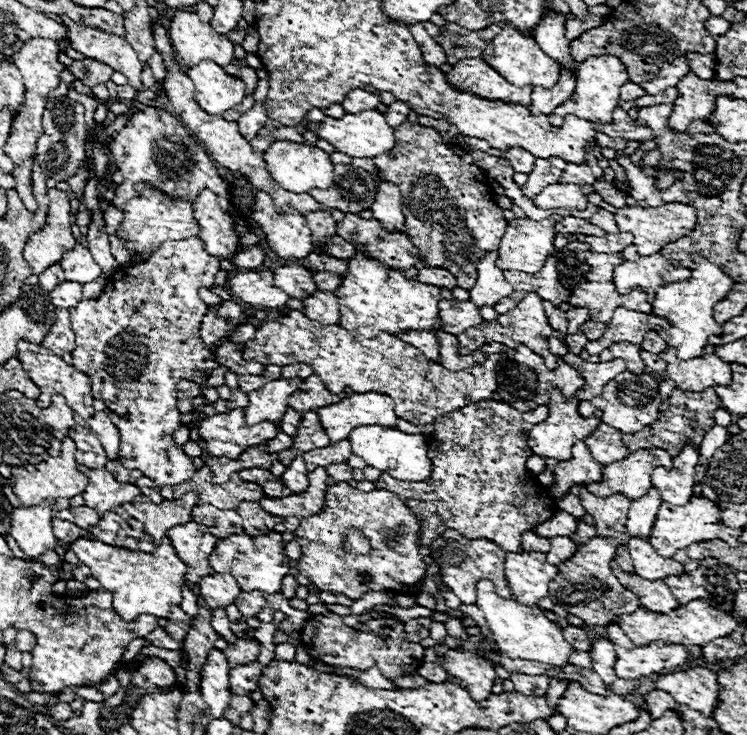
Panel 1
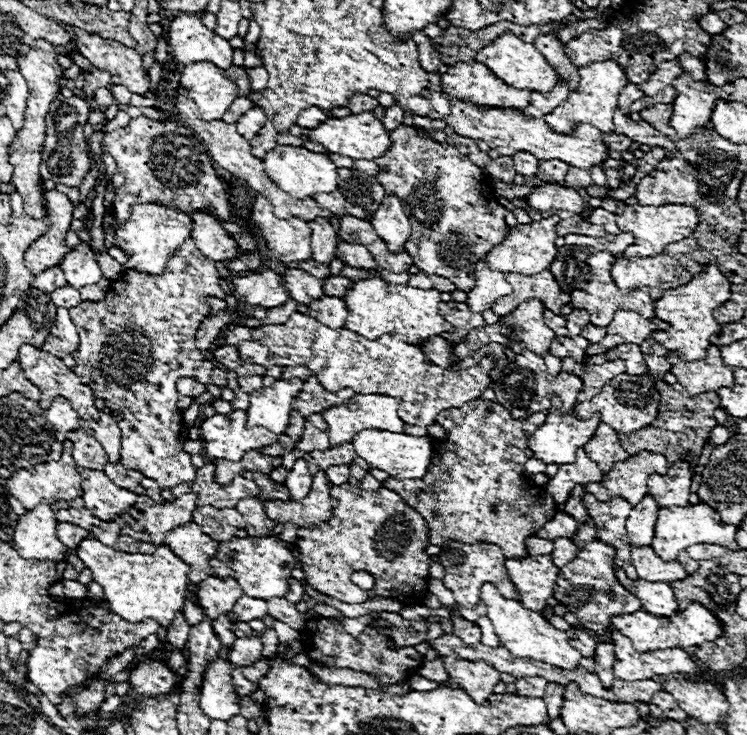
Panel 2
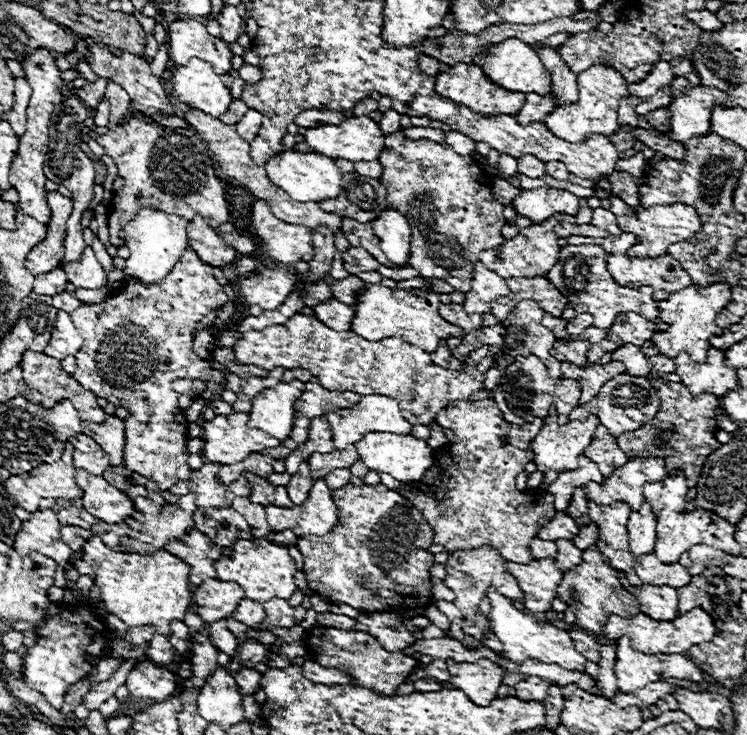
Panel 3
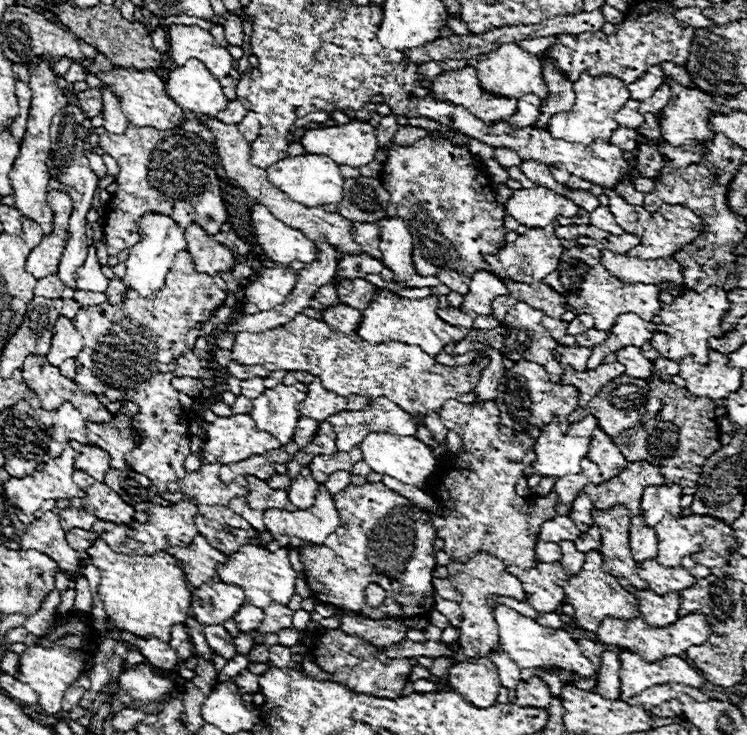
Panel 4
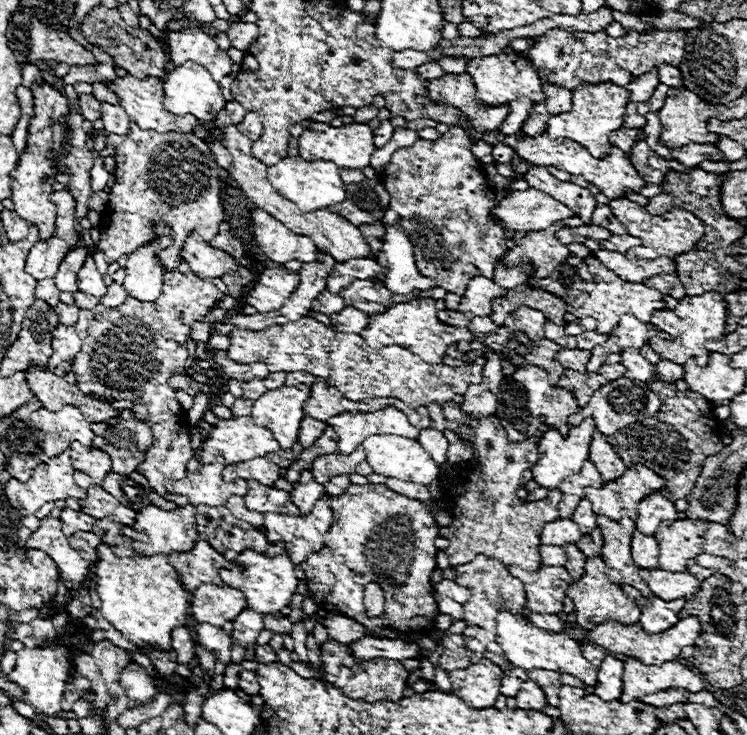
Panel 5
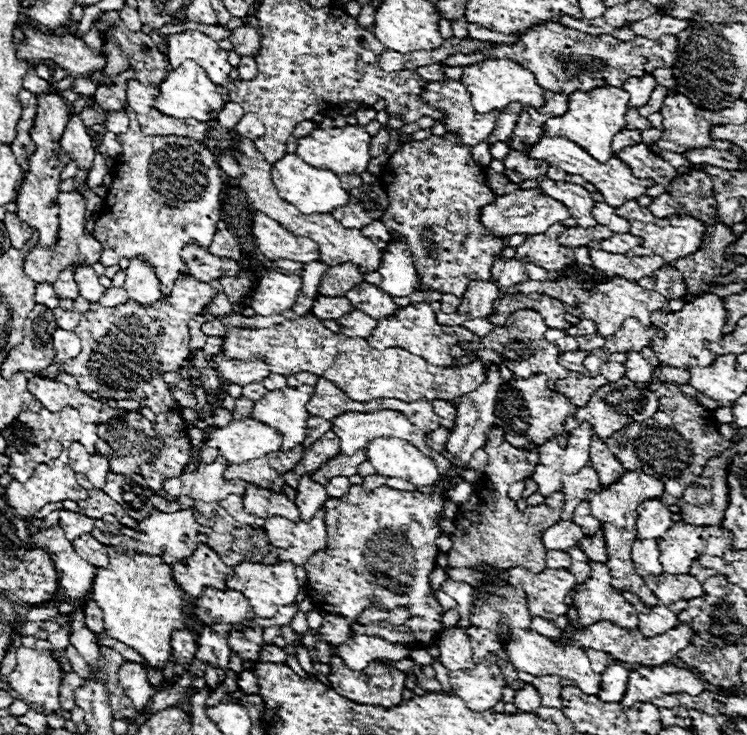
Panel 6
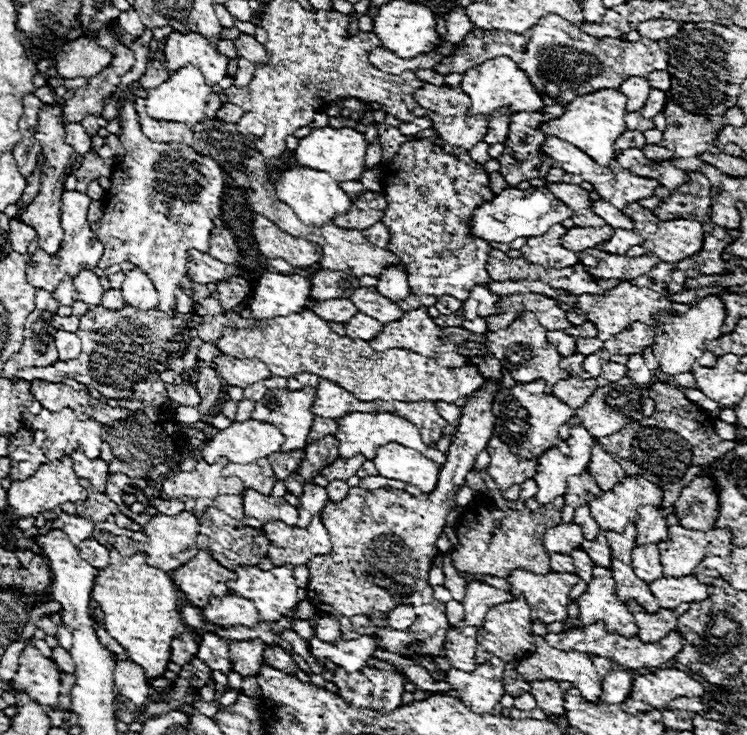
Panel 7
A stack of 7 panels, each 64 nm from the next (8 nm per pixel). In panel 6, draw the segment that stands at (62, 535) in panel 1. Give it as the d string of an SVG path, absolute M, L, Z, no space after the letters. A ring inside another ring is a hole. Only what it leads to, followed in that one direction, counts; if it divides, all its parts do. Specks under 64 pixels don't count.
M84 534L80 536L76 542L74 542L74 548L76 552L88 560L90 564L94 564L96 568L102 568L108 564L108 554L106 554L106 546L100 544L96 538L92 538L90 534Z

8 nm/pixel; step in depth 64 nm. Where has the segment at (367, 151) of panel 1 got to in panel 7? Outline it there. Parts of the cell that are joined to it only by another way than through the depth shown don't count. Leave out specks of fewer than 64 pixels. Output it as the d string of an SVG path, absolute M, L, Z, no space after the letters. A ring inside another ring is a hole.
M318 128L312 130L306 138L300 140L296 152L296 160L304 168L328 172L334 180L346 182L346 180L358 180L360 174L364 172L364 154L366 154L368 144L364 142L364 134L356 132L354 128Z

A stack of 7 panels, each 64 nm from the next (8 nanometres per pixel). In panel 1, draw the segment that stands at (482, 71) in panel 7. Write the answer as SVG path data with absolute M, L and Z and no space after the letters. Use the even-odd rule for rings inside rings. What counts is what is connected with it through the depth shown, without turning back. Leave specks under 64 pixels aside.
M504 26L502 32L488 44L488 48L480 56L488 66L492 66L502 78L506 78L514 86L542 86L542 88L552 88L558 78L560 78L560 66L540 52L536 40L532 36L524 36L512 26Z

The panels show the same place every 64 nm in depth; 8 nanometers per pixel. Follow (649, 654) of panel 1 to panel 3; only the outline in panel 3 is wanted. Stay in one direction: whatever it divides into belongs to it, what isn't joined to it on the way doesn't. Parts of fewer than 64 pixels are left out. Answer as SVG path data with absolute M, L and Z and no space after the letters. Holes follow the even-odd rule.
M620 638L616 642L616 676L618 676L618 688L622 692L634 692L650 682L658 680L690 680L690 682L702 682L702 670L684 654L656 654L646 656L630 648L628 638Z

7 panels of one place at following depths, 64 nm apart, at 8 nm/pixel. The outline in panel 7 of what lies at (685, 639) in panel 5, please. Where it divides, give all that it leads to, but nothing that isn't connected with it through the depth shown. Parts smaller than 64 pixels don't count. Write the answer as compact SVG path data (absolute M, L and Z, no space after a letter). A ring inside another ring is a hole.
M596 622L590 626L582 626L582 628L572 628L566 632L558 632L558 634L546 634L544 636L546 644L552 644L564 652L570 650L578 650L578 652L586 652L590 656L604 656L610 658L612 662L616 662L620 668L624 670L640 670L640 668L660 668L664 662L672 660L680 650L682 650L682 638L678 632L672 632L672 636L666 636L664 640L660 640L660 644L640 644L638 636L634 636L632 640L624 638L624 636L616 636L616 634L608 634L604 624Z

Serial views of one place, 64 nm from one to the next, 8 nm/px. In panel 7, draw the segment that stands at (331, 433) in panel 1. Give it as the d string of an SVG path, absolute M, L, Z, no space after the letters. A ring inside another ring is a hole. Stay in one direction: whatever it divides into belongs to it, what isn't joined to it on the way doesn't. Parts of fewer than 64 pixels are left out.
M354 412L354 414L348 414L344 416L340 422L340 432L336 434L340 446L338 446L338 452L342 458L354 458L358 454L362 454L366 460L374 460L376 456L376 448L378 446L384 446L384 444L390 444L390 442L398 442L402 446L408 446L408 448L414 448L418 452L422 452L424 456L428 456L430 460L434 460L436 464L444 464L446 462L446 454L436 450L436 448L428 448L422 438L420 438L420 432L416 430L416 426L400 416L392 416L390 412L378 412L378 414L360 414L360 412Z

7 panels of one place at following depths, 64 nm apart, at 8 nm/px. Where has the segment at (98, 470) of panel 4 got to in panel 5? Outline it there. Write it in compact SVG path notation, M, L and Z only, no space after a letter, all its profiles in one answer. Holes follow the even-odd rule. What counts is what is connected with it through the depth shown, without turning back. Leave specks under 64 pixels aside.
M80 442L70 444L70 458L72 458L72 468L78 472L88 474L96 486L102 486L104 476L110 472L110 456L102 450L88 450Z

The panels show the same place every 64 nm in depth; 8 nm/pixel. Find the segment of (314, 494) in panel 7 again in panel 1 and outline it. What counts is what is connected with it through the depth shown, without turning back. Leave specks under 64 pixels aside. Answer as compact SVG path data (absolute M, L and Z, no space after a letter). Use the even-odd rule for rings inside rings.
M298 456L284 472L282 476L284 484L288 484L288 488L294 492L294 494L300 494L308 488L308 472L306 472L306 464L304 464L304 458Z

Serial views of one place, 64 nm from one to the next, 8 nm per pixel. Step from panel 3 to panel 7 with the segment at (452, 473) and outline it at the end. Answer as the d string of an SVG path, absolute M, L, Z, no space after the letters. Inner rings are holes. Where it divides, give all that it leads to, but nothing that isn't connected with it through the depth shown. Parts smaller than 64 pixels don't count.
M490 438L485 450L490 454L492 462L487 467L487 473L498 484L500 490L506 490L514 484L522 484L536 474L536 460L516 460L508 446L498 438ZM484 496L474 498L474 502L466 506L458 526L458 548L452 554L454 566L460 572L470 572L480 576L498 576L498 578L508 578L518 568L534 574L548 574L550 556L542 546L542 538L548 528L558 526L562 522L560 520L562 504L564 500L560 498L548 504L548 508L542 506L538 510L500 512Z

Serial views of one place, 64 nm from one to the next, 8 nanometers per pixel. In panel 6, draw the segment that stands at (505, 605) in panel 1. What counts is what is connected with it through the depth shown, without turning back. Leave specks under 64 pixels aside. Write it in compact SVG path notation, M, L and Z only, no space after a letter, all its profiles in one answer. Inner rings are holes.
M512 630L512 638L506 644L506 654L508 654L508 660L520 672L528 672L532 676L552 676L552 674L556 674L560 678L574 680L576 686L590 696L598 696L598 692L600 692L600 674L596 674L592 670L586 652L580 650L580 648L556 646L556 644L552 644L550 638L540 636L534 630Z

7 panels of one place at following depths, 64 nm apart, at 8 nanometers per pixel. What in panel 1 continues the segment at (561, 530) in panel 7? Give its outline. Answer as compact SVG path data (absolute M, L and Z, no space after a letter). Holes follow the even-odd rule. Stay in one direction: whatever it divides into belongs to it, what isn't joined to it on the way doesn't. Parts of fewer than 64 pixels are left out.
M556 510L554 516L552 516L548 522L536 526L534 532L536 532L538 536L542 536L542 538L552 538L552 536L572 536L572 534L576 532L576 524L578 524L578 522L576 522L574 516Z

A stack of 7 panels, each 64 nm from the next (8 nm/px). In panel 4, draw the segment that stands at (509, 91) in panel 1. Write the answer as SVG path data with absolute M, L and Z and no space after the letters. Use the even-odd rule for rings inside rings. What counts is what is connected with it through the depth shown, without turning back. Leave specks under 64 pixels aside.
M470 66L436 76L436 80L432 80L432 94L436 100L466 108L484 124L506 120L512 116L512 112L516 112L516 100L504 100L500 96L488 96L480 92L476 70L472 70Z

